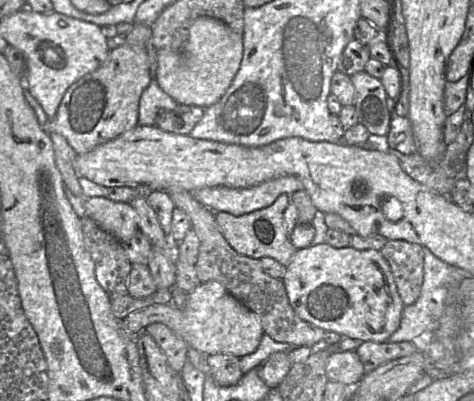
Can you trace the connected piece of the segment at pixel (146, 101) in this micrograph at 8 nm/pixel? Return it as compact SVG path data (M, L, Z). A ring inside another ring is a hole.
M150 74L150 83L139 98L138 125L155 125L157 113L173 110L178 103L158 86L155 74Z

